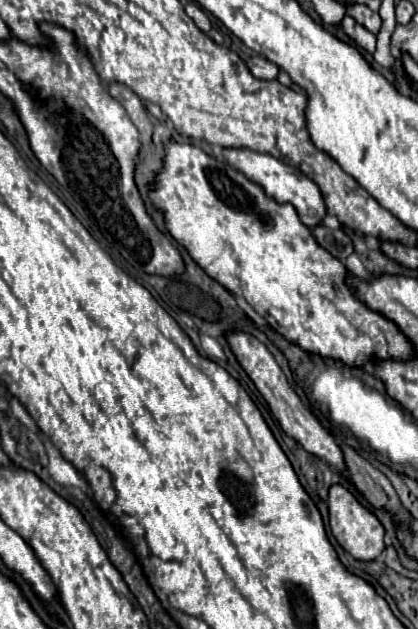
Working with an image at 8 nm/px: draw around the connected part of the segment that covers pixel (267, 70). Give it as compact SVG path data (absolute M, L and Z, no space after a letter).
M250 57L250 61L246 65L248 65L250 73L258 79L276 79L276 75L278 75L278 67L264 57Z

